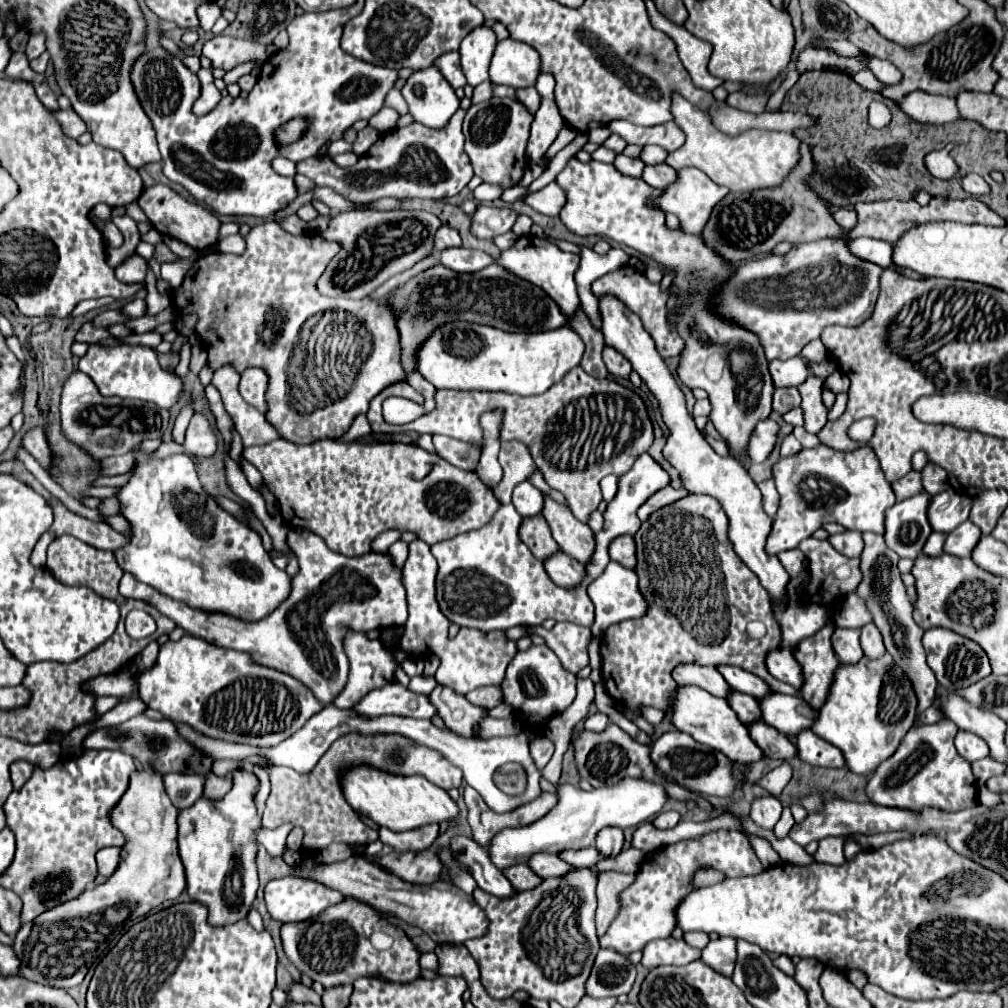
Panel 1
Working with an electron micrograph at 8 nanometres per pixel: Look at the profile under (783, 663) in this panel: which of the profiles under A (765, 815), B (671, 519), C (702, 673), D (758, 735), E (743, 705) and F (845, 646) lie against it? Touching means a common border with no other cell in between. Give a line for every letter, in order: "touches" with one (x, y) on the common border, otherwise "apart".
A: apart
B: touches (774, 676)
C: apart
D: apart
E: apart
F: apart

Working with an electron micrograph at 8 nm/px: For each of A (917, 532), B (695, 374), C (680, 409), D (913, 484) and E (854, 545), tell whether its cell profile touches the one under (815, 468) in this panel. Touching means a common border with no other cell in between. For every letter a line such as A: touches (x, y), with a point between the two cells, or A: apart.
A: touches (884, 517)
B: apart
C: touches (766, 540)
D: touches (893, 492)
E: touches (854, 530)

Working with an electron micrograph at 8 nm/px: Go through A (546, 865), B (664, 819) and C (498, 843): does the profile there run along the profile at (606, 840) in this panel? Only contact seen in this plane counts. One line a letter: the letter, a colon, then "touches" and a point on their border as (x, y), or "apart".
A: apart
B: apart
C: touches (607, 826)

